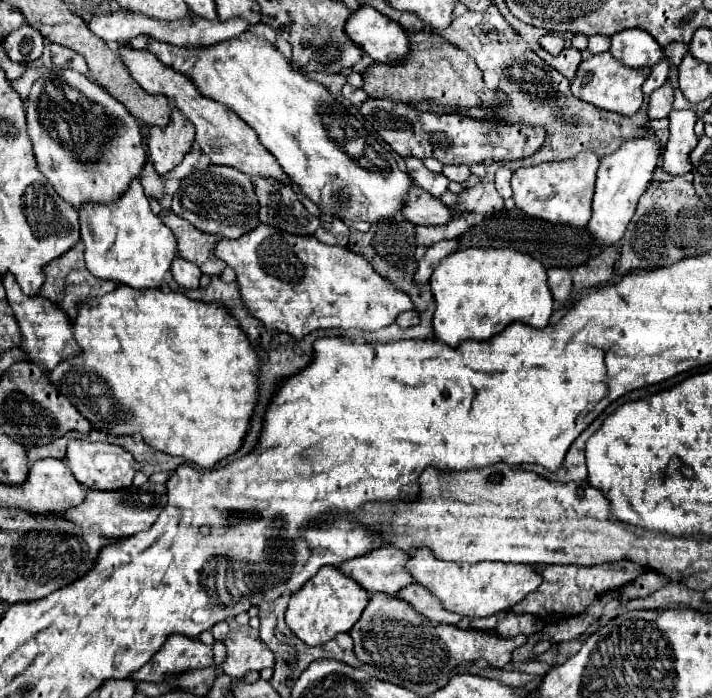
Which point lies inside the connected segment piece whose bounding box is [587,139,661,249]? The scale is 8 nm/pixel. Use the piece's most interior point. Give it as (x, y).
(622, 177)

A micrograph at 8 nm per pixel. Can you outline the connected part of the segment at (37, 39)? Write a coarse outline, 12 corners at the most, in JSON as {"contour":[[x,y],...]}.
{"contour":[[27,23],[3,39],[9,59],[31,63],[43,53],[41,33]]}

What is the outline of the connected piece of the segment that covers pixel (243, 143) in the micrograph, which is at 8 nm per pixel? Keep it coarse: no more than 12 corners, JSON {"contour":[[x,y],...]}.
{"contour":[[119,45],[131,77],[195,125],[211,163],[289,183],[257,133],[147,49]]}

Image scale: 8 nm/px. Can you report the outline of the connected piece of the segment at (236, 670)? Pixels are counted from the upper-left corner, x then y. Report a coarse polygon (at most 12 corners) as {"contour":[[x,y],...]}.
{"contour":[[239,631],[225,637],[217,669],[231,679],[275,665],[261,639]]}

